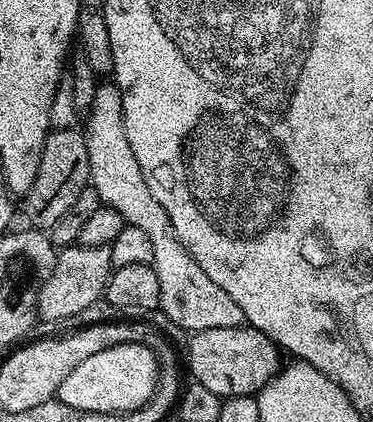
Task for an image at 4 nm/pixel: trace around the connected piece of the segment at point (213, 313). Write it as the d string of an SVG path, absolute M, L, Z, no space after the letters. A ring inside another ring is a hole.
M98 85L95 100L83 122L83 133L89 157L89 177L91 185L96 188L104 205L115 208L119 216L123 216L126 224L147 232L151 240L151 263L155 276L159 276L159 307L177 326L188 332L206 330L207 328L235 328L245 322L243 312L203 268L183 248L183 244L175 236L175 228L171 228L171 216L163 212L163 204L151 196L147 188L147 180L143 180L143 171L135 160L135 152L131 152L131 144L127 144L127 136L123 128L123 104L121 94L116 85Z

